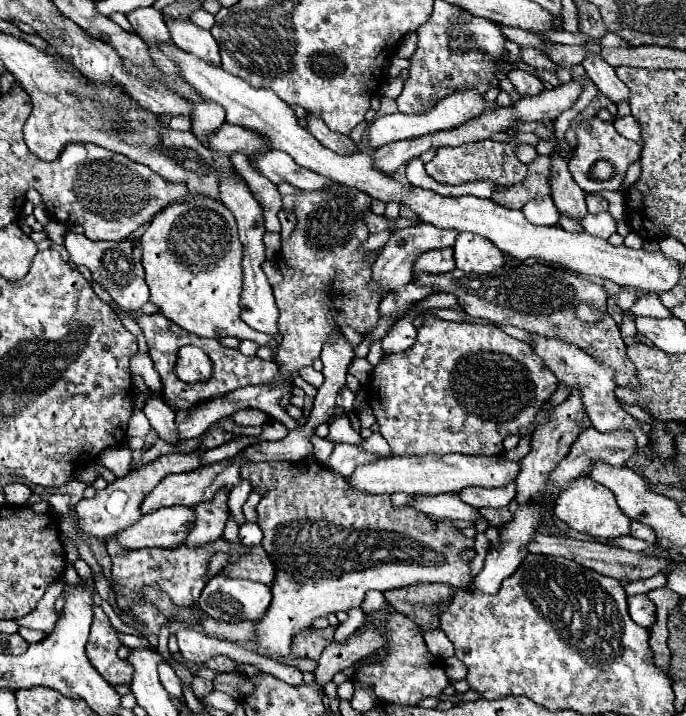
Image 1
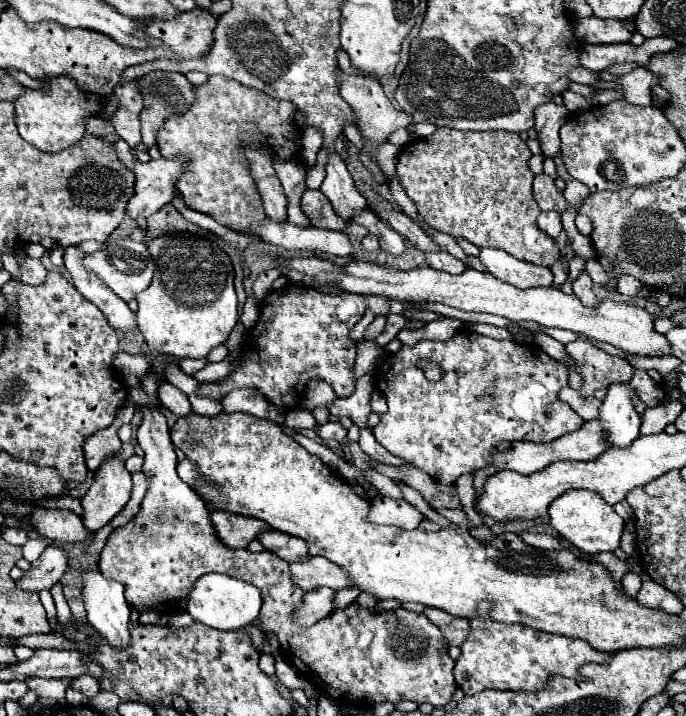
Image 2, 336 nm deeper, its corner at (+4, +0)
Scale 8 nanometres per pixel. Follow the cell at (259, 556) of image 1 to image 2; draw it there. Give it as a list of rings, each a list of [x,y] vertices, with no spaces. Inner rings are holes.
[[[308,556],[304,562],[290,564],[290,572],[294,584],[298,584],[304,592],[320,586],[328,586],[332,590],[342,590],[348,586],[348,574],[344,574],[340,566],[332,566],[328,558],[320,556]]]

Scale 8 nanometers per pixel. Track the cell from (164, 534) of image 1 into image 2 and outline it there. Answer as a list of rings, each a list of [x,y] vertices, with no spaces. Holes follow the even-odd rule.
[[[218,510],[212,512],[212,524],[220,540],[230,548],[246,548],[254,538],[258,538],[258,534],[270,530],[268,524],[258,518],[244,518]]]

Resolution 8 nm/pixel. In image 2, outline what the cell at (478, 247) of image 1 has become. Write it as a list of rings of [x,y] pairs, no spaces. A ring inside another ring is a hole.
[[[482,248],[480,260],[488,268],[492,276],[502,282],[508,282],[516,288],[534,288],[534,286],[552,286],[552,272],[550,268],[536,266],[524,260],[516,260],[504,250],[496,248]]]

